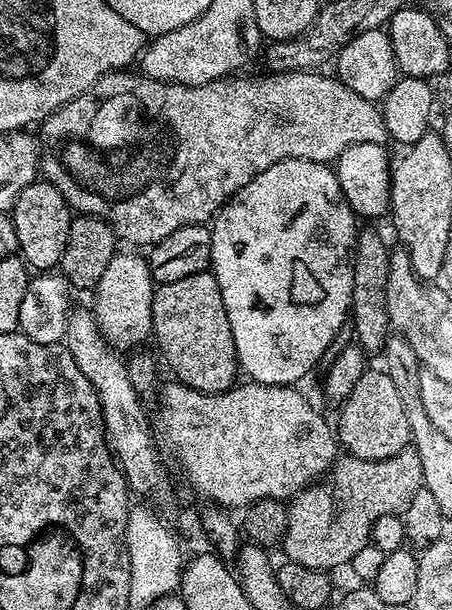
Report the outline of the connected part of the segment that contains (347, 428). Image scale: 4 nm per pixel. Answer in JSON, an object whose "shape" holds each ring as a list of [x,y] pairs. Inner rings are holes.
{"shape":[[[374,367],[368,368],[361,375],[361,379],[357,379],[353,391],[349,391],[347,398],[341,402],[339,413],[339,425],[337,421],[337,437],[348,454],[353,457],[360,457],[366,461],[380,461],[381,459],[389,459],[396,457],[401,450],[411,445],[411,424],[409,419],[405,419],[405,407],[401,407],[401,395],[397,395],[397,387],[393,383],[393,379],[389,379],[389,375],[385,371],[379,373]]]}

